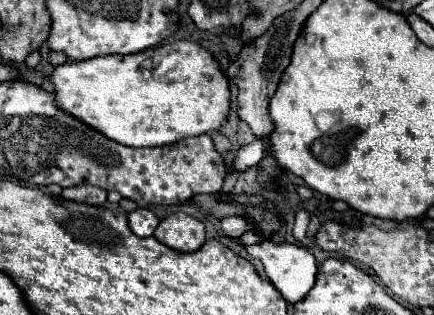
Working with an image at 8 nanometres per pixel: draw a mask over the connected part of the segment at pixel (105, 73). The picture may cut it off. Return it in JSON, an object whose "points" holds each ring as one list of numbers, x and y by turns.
{"points":[[187,40,147,48,143,52,127,56,113,54,89,58,83,62,67,62,55,68,51,80,55,84,55,94,59,100,57,104,65,112,77,116,79,120,103,132,107,138,125,146,149,148,149,146,175,144,183,138,211,134,227,124,229,98,231,98,229,80,221,72,219,62,209,50]]}

